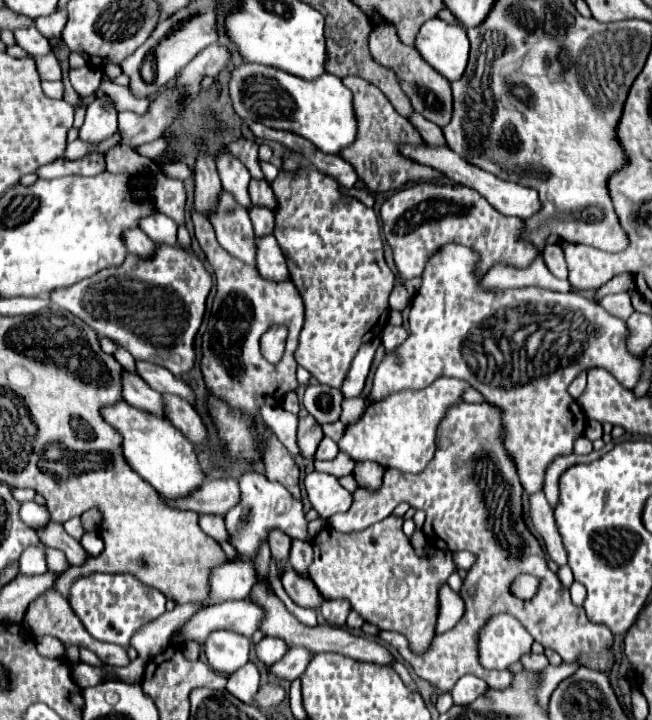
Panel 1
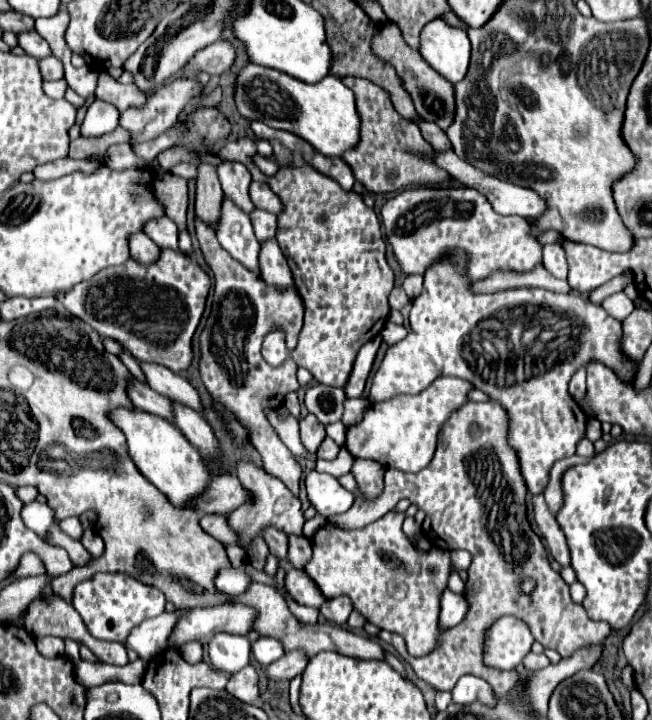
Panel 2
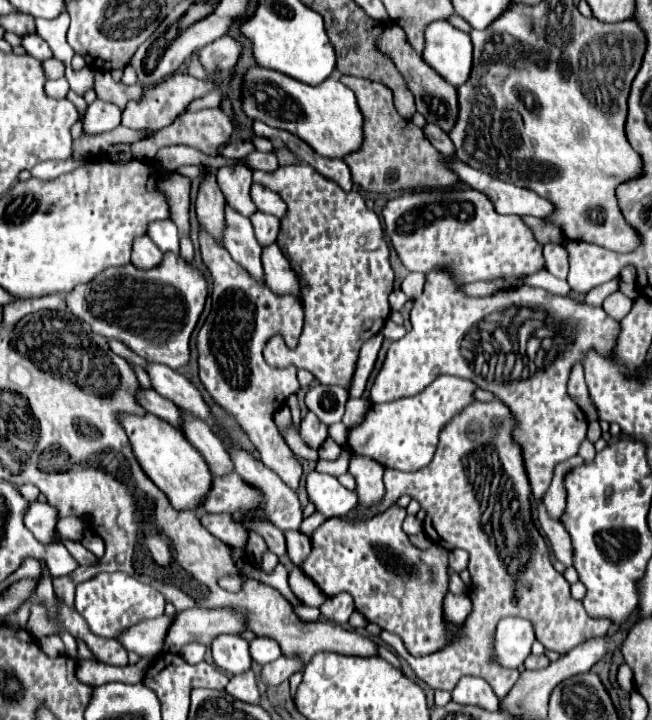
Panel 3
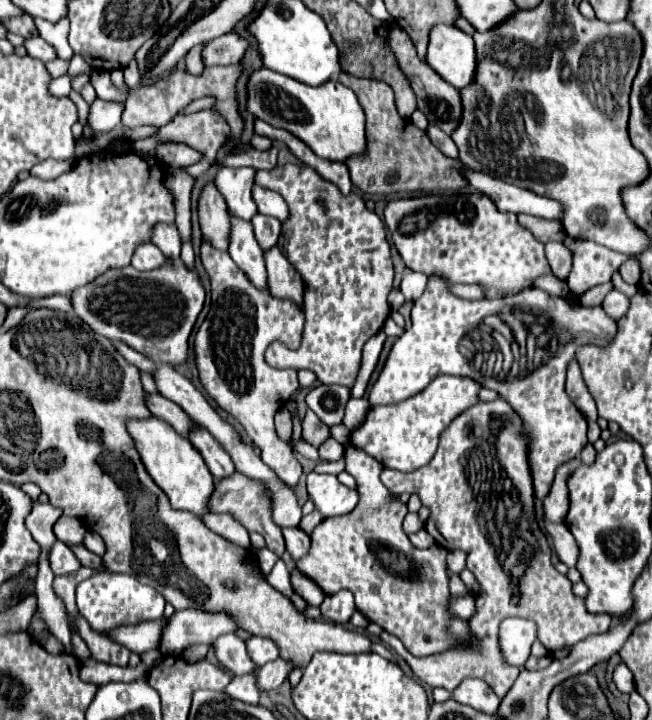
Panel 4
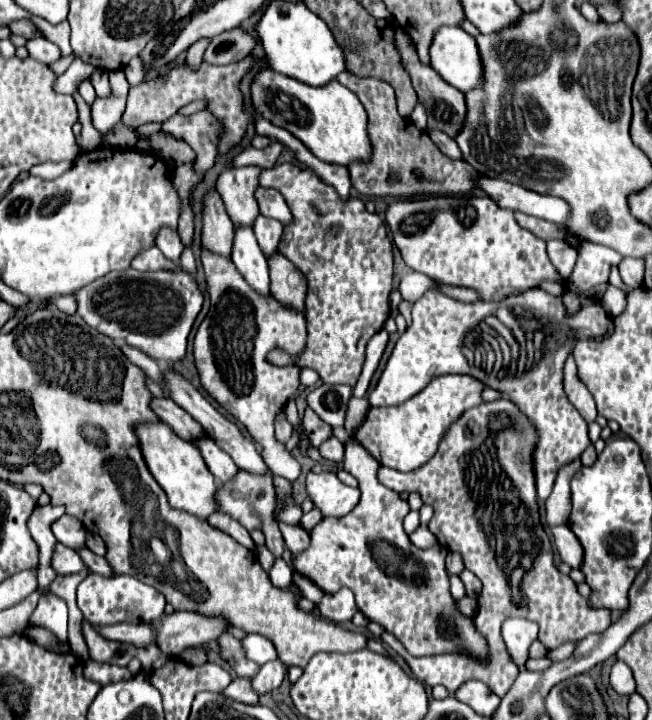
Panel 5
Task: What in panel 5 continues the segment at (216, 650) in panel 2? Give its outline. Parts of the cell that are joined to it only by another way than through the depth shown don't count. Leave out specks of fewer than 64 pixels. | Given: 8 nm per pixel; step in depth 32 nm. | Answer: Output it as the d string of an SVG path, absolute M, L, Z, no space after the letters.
M224 634L220 636L218 640L218 646L220 646L220 658L224 662L230 664L230 668L238 674L238 676L246 676L246 678L254 678L256 672L258 672L258 664L248 660L246 654L244 654L244 648L240 644L238 638L234 638L232 634Z

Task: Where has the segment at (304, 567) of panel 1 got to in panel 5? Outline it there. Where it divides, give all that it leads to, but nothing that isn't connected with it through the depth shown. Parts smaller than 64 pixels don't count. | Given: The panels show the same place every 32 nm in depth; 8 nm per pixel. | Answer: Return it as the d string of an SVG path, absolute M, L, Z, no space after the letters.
M280 524L282 536L286 540L286 548L292 552L292 556L304 552L310 546L310 536L302 526L288 526L288 524Z

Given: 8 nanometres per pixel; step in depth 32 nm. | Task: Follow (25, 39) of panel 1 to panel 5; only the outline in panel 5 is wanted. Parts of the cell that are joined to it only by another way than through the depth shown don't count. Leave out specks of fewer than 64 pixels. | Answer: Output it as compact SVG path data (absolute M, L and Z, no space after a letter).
M40 36L28 40L26 42L26 48L28 48L30 58L36 58L36 60L40 60L44 64L52 64L52 60L58 60L60 58L58 46L54 46L52 42L48 42L48 40L40 38Z

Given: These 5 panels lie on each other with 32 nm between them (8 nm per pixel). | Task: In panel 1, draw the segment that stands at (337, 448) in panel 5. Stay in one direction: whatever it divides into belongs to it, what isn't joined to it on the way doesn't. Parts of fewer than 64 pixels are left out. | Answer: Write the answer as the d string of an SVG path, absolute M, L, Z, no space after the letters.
M322 438L322 442L320 442L314 458L316 458L316 460L332 460L332 458L336 458L336 456L338 456L338 446L336 446L336 442L330 440L330 438Z

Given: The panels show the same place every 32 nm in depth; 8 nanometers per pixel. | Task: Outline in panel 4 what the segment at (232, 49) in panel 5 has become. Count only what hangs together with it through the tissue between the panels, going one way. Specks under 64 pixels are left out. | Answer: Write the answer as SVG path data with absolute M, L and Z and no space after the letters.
M234 32L218 36L216 40L208 42L202 50L204 66L230 66L238 64L248 48L248 42L238 38Z

